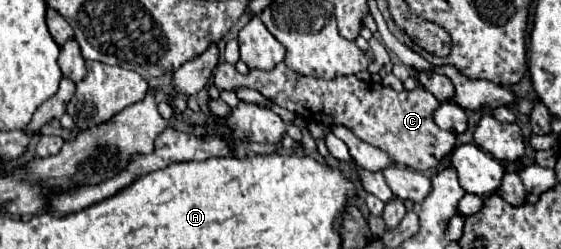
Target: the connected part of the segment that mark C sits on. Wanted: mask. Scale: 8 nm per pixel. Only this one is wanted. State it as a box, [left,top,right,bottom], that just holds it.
[213,62,455,172]

